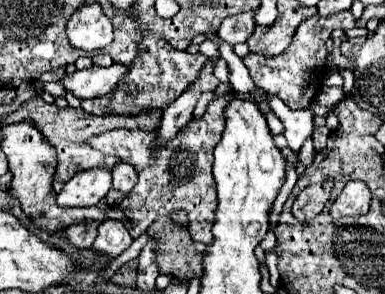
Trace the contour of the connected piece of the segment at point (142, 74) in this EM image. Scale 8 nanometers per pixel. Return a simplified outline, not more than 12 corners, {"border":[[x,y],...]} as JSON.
{"border":[[143,38],[119,88],[87,98],[89,114],[163,110],[207,56]]}

